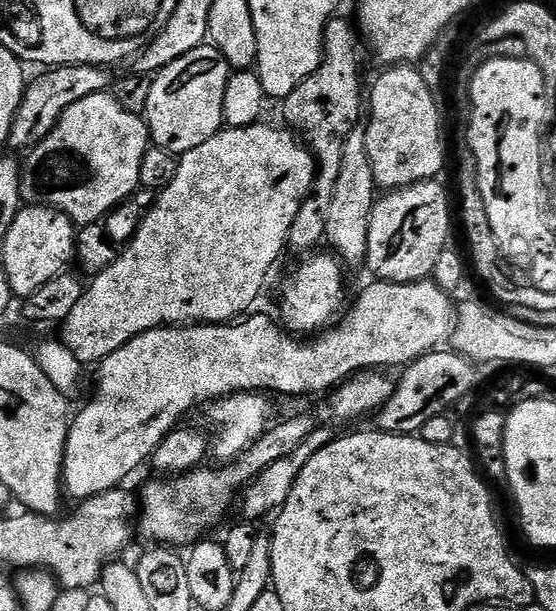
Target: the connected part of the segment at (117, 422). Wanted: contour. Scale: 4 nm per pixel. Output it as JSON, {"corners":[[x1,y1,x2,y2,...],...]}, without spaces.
{"corners":[[374,280,371,281,371,283,371,286,363,288,362,295,354,302,354,307,352,307,352,302,349,309,337,319,336,324,331,325,309,340,303,340,301,337,287,332,275,319,274,323,266,314,254,313,243,317,241,320,231,320,221,324,158,326,155,330,137,334,131,342,124,344,119,350,112,352,108,357,102,359,100,365,97,367,97,370,99,369,98,387,95,388,94,395,90,398,90,403,88,403,79,414,77,411,77,413,73,415,70,431,66,437,64,460,62,461,62,484,65,493,69,495,69,497,71,494,74,500,85,500,94,498,97,494,103,494,109,490,119,489,119,487,125,483,122,481,124,481,133,470,140,469,142,465,145,467,147,463,149,463,150,458,154,455,156,448,160,444,160,440,164,440,164,436,168,436,171,430,177,430,180,423,185,419,182,417,184,417,185,414,192,413,197,406,204,405,203,407,205,407,207,404,217,403,218,399,226,398,229,394,245,394,247,392,269,392,271,395,291,394,294,398,300,397,301,394,318,394,317,396,322,396,333,390,335,386,342,385,347,378,357,374,360,370,390,368,386,366,405,368,420,356,429,354,431,350,439,349,439,347,445,343,442,341,444,341,445,338,447,341,447,339,451,337,454,328,454,319,456,317,456,302,453,302,453,300,450,299,453,297,451,297,447,291,441,290,433,280,427,280,425,282,384,282]]}

